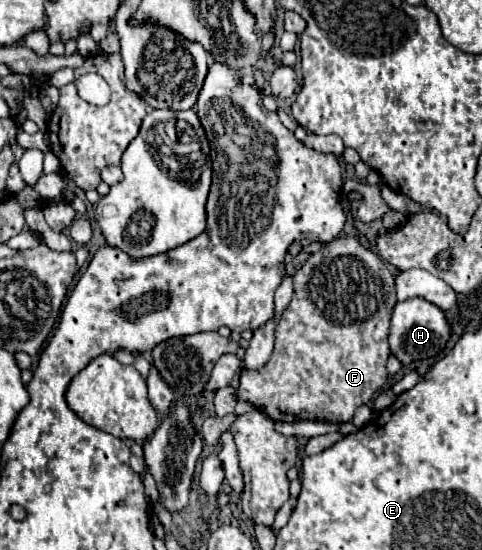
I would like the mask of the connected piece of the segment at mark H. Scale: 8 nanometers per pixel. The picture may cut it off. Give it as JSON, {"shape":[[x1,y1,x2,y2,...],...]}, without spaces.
{"shape":[[410,298,410,300,398,302,394,308,392,326,390,326,390,352,402,364,440,356,450,340,450,334,452,334,452,330,446,320,446,314,438,306,434,306,432,302,422,300,422,298]]}

